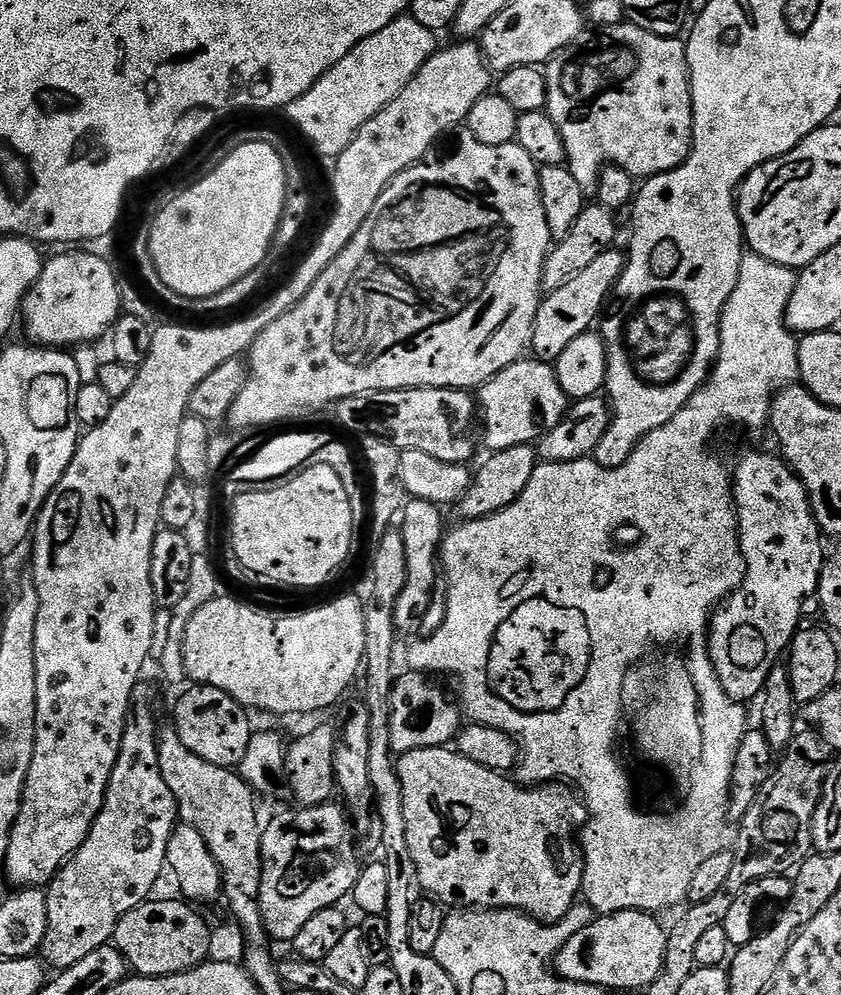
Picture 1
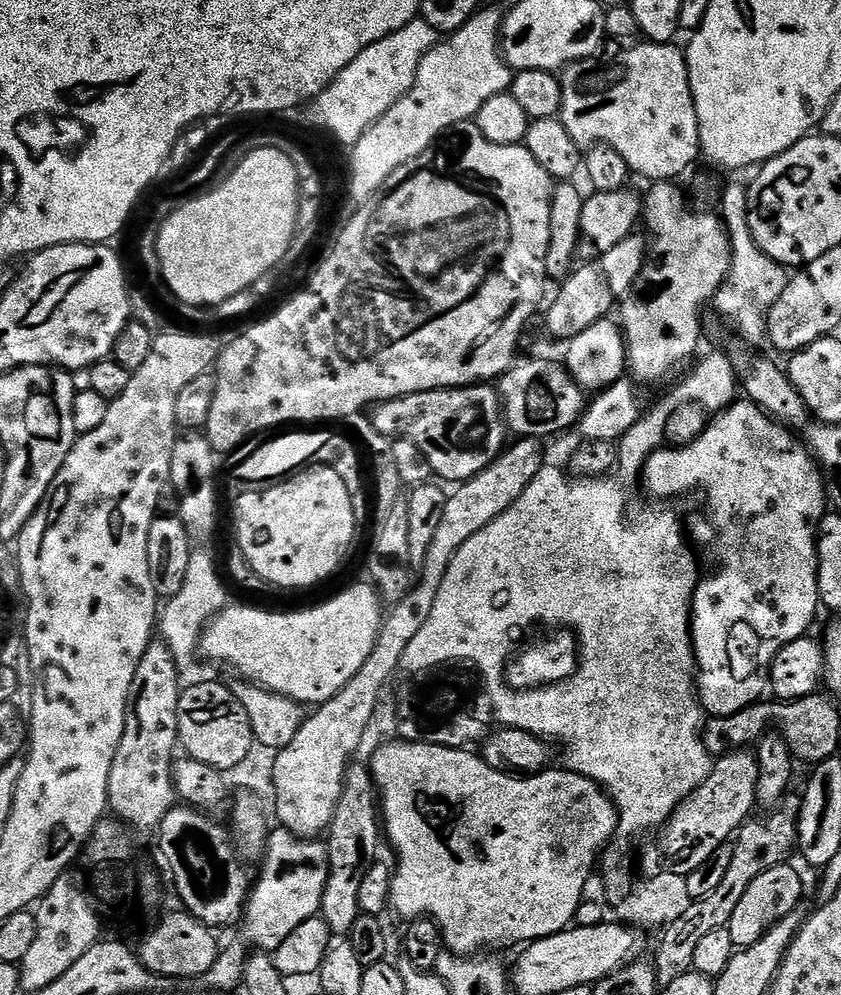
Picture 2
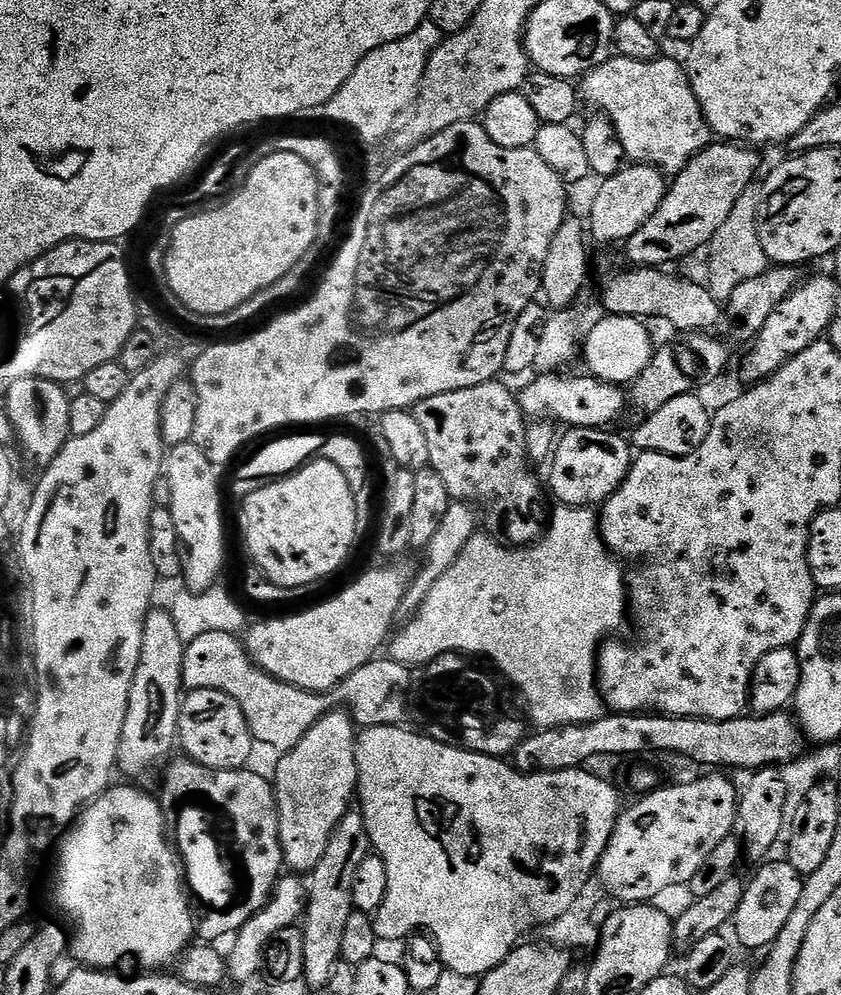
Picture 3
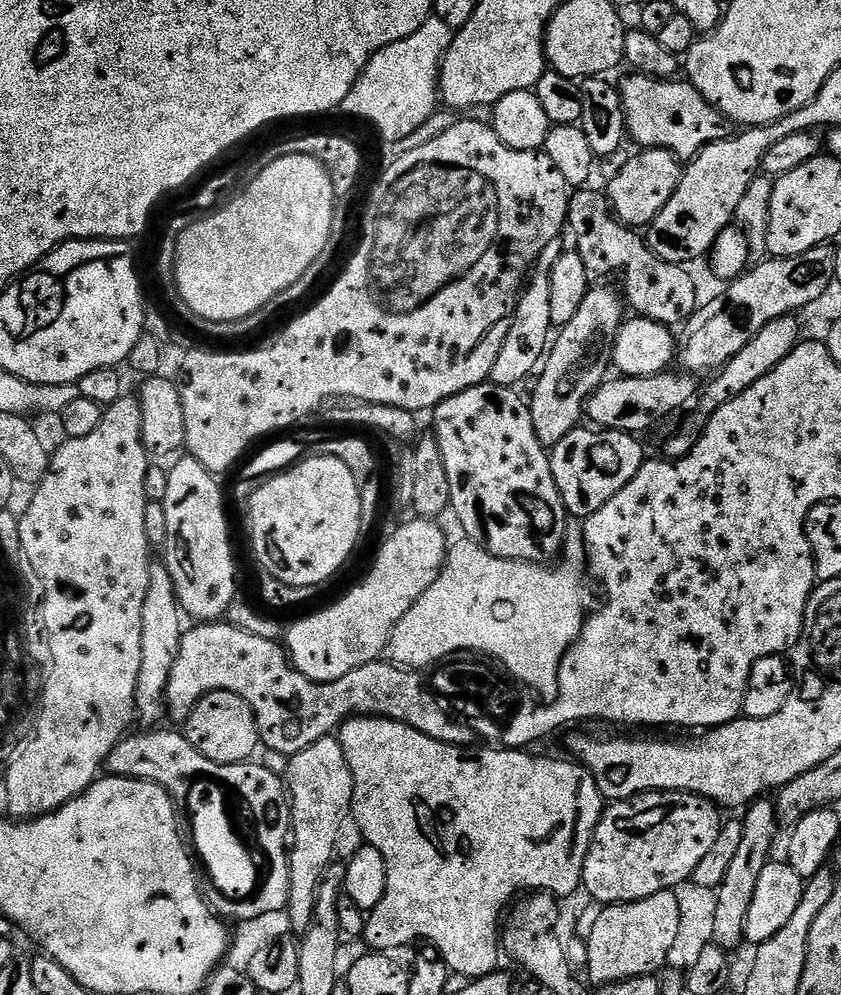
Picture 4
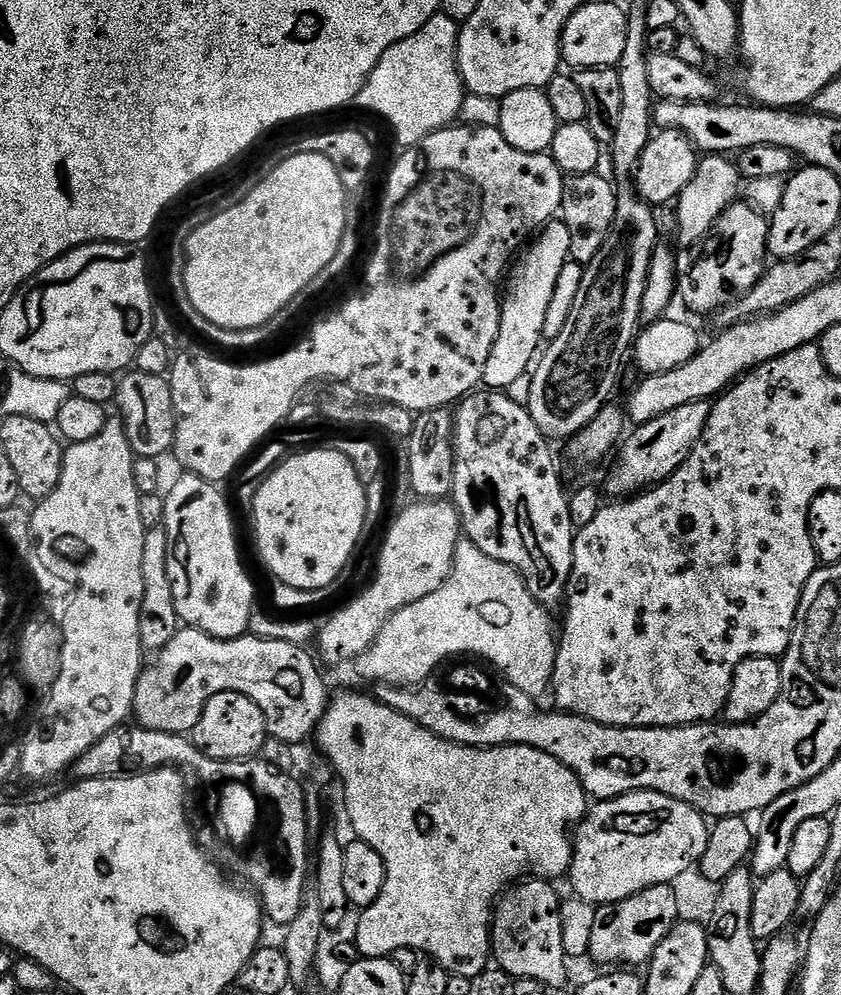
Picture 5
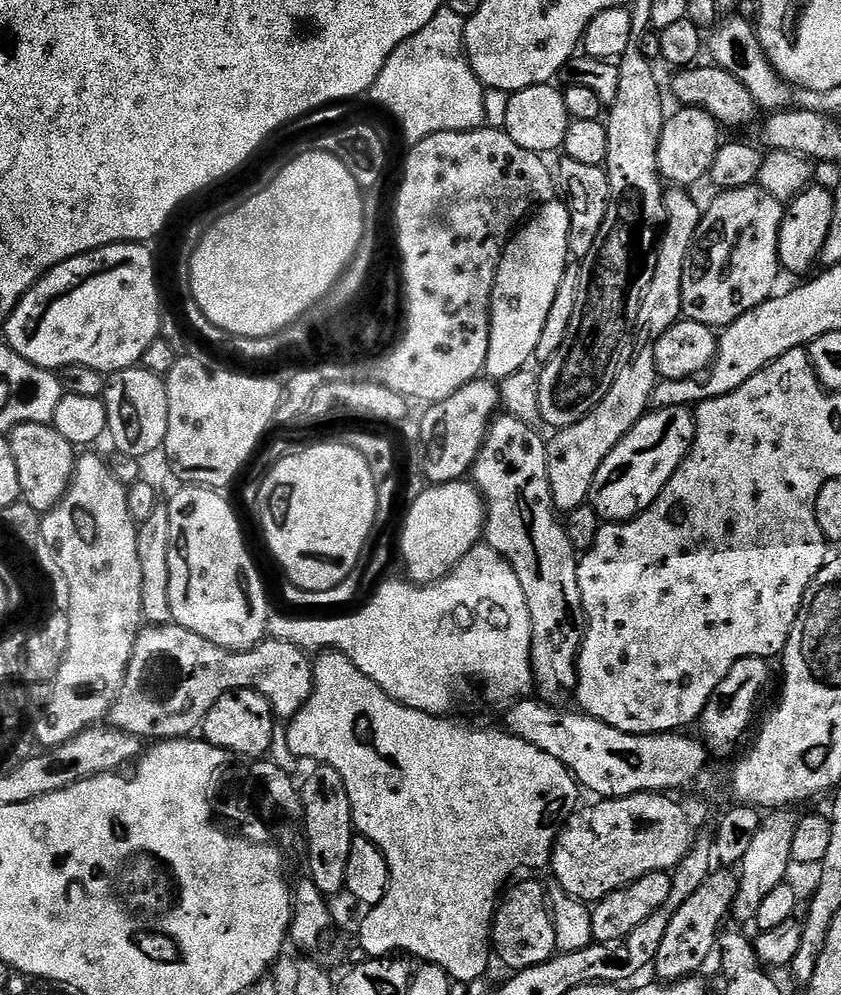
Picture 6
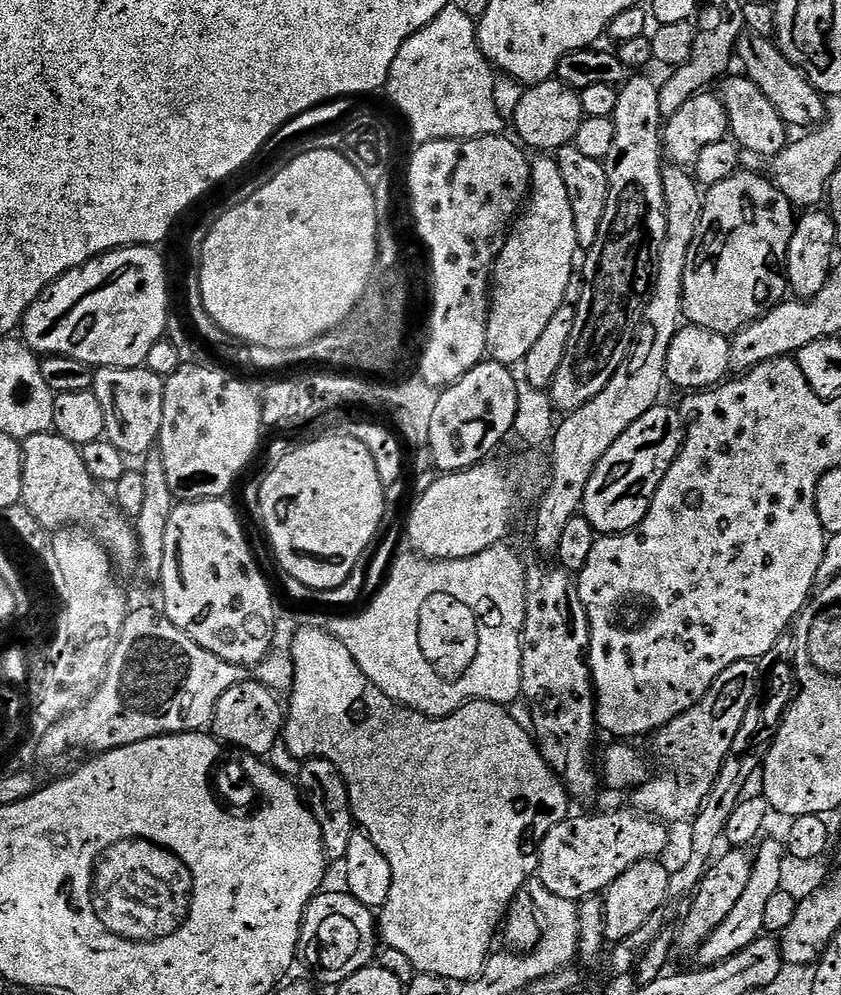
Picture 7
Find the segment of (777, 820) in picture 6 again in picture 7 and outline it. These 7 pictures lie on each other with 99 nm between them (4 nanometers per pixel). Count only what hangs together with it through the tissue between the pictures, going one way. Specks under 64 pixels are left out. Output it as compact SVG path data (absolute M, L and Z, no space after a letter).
M764 838L759 841L756 850L752 861L750 883L746 886L746 891L742 893L742 898L738 898L734 910L730 910L730 914L726 914L722 924L712 931L710 938L706 942L702 942L702 946L698 949L701 965L726 962L726 958L746 950L746 946L750 946L764 932L766 905L770 903L770 898L774 898L774 894L780 891L781 867L782 860L786 855L786 848L781 841L779 844L776 840Z

